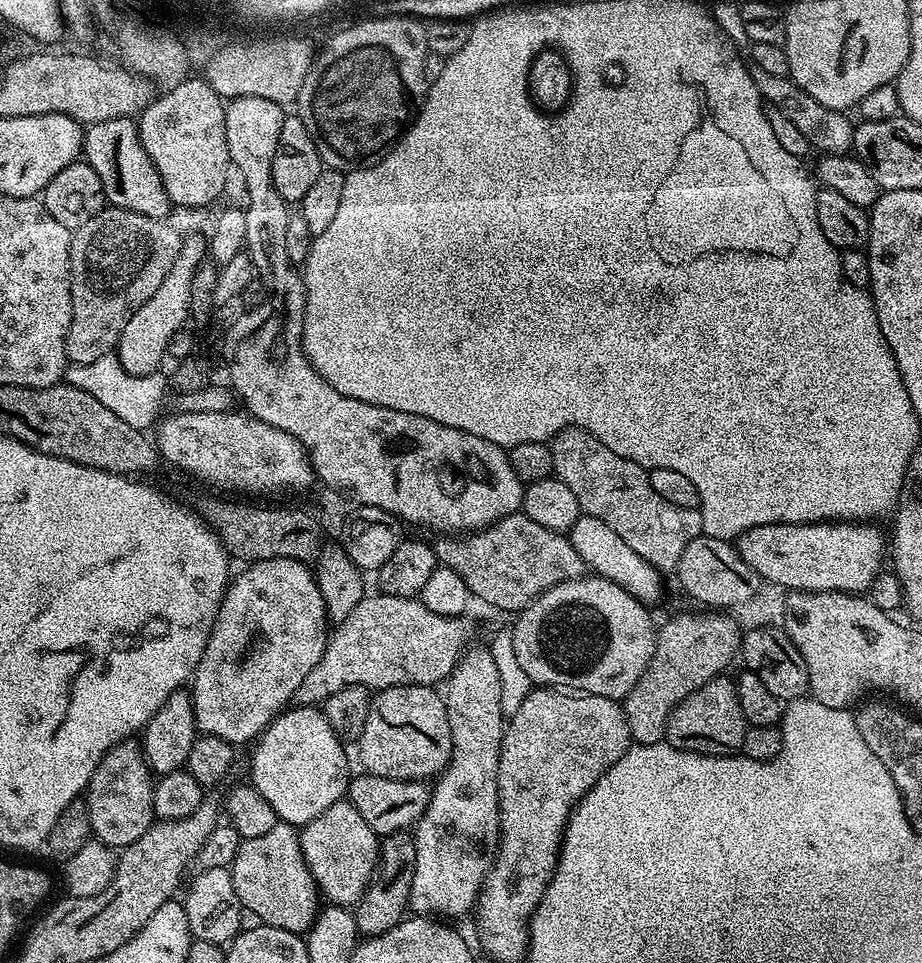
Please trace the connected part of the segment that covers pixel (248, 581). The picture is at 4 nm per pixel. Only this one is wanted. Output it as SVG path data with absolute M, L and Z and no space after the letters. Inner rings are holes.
M274 558L273 560L257 560L249 563L248 568L240 577L233 579L228 585L227 592L224 593L224 601L220 604L218 610L218 618L212 627L212 633L208 639L208 645L204 651L204 656L198 662L195 673L190 681L190 695L192 705L194 706L194 714L196 715L196 727L205 736L217 736L226 742L230 742L233 746L241 746L249 740L255 741L260 733L289 707L294 690L298 690L302 678L306 678L306 674L310 674L310 670L314 670L314 666L318 662L318 658L322 658L324 647L328 645L328 637L330 635L330 621L326 610L324 609L324 599L316 585L316 577L313 569L307 563L291 560L290 558Z

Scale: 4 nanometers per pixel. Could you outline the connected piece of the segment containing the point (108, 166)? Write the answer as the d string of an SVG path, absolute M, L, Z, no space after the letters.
M127 116L87 125L82 156L98 174L104 186L104 199L109 205L137 212L151 220L164 220L170 201L150 154L146 154L144 145L136 138L124 148L128 132L135 133L137 128L137 121Z

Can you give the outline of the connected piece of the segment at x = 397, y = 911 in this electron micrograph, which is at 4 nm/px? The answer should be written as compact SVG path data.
M411 831L395 832L380 840L380 857L376 859L376 871L354 908L356 931L361 937L386 934L386 930L405 919L410 908L408 899L415 865L416 838Z

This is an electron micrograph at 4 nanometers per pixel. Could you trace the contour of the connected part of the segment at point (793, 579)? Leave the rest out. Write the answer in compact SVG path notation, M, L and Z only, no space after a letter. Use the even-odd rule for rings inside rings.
M817 522L815 524L763 524L762 526L754 526L750 530L741 532L735 537L734 547L737 554L742 558L742 562L746 562L746 566L750 566L750 570L754 570L761 581L776 583L785 590L792 592L847 592L849 594L864 594L869 591L874 582L874 578L879 576L882 571L882 565L886 560L886 536L876 529L877 525L872 522Z

